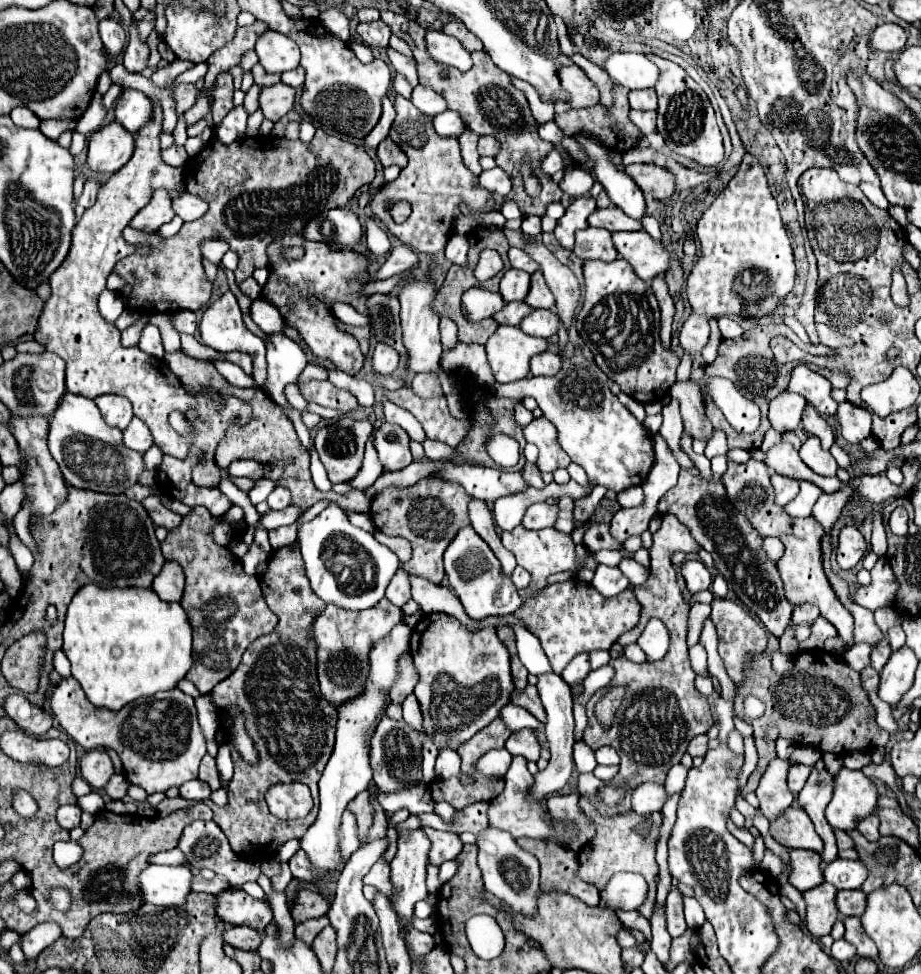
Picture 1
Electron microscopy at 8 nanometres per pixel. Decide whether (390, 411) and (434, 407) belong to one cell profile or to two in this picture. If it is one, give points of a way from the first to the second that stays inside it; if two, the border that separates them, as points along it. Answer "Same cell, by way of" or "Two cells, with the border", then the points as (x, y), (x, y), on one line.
Two cells, with the border (388, 403), (403, 407), (405, 410), (408, 410), (420, 422), (420, 425), (423, 427), (424, 433), (427, 435), (428, 439)

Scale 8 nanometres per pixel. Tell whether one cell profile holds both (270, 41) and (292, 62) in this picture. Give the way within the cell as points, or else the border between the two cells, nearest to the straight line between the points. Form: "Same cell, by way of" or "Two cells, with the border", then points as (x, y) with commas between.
Same cell, by way of (283, 51)

